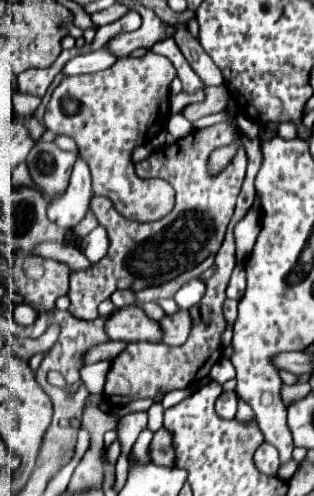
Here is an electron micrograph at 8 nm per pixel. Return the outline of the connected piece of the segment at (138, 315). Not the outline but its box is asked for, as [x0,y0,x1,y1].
[104,307,162,343]

